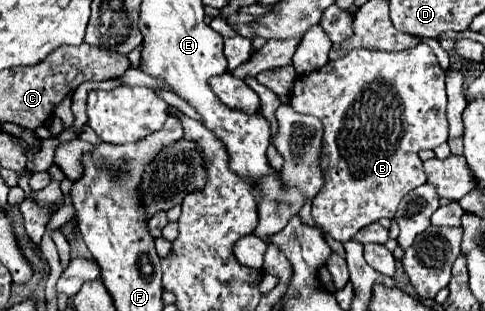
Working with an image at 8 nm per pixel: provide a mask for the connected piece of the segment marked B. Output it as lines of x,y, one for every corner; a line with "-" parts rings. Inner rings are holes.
426,43
402,53
352,49
342,59
328,61
322,69
296,77
290,105
300,113
316,115
324,123
322,171
326,183
312,199
316,227
336,241
346,243
362,227
384,217
394,219
402,197
424,183
424,167
418,151
434,149
448,141
446,101
444,71

